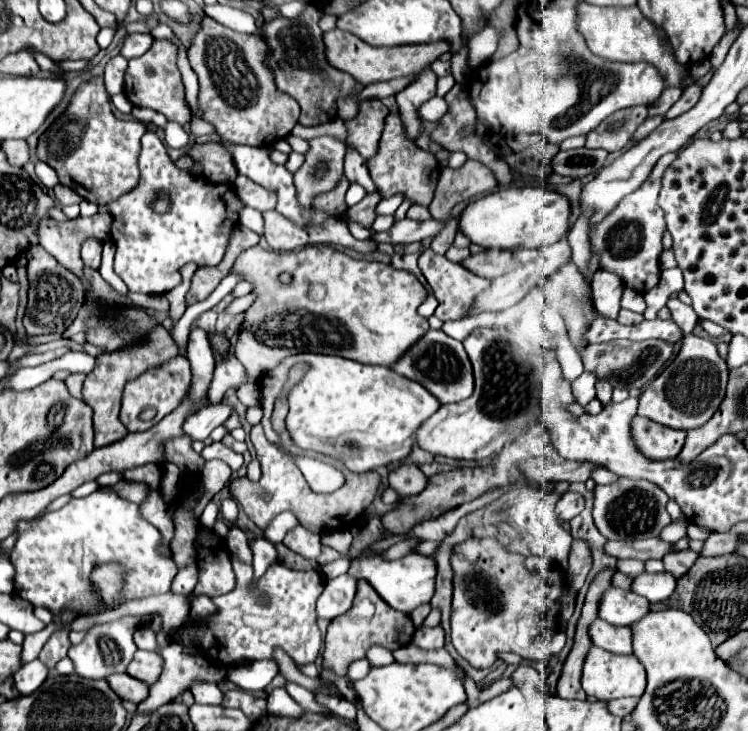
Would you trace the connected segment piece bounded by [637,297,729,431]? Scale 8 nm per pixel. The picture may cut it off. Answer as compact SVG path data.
M675 297L667 301L667 307L671 311L673 321L683 329L683 345L679 355L671 361L671 365L643 391L643 395L639 397L637 413L665 427L689 431L689 429L705 425L713 417L713 413L719 409L725 397L729 369L725 361L721 359L717 345L713 341L691 335L697 323L697 313L691 309L691 305L685 305Z

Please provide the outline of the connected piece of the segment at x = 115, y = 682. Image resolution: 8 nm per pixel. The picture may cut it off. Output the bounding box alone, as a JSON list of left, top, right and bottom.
[105,673,149,703]

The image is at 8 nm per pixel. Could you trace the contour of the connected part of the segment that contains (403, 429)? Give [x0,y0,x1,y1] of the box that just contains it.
[261,353,441,473]

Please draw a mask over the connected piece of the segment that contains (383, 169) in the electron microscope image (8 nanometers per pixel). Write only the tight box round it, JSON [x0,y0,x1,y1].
[367,113,441,207]

